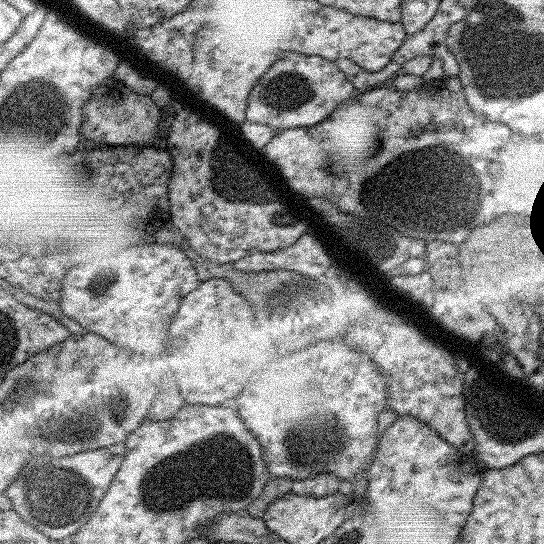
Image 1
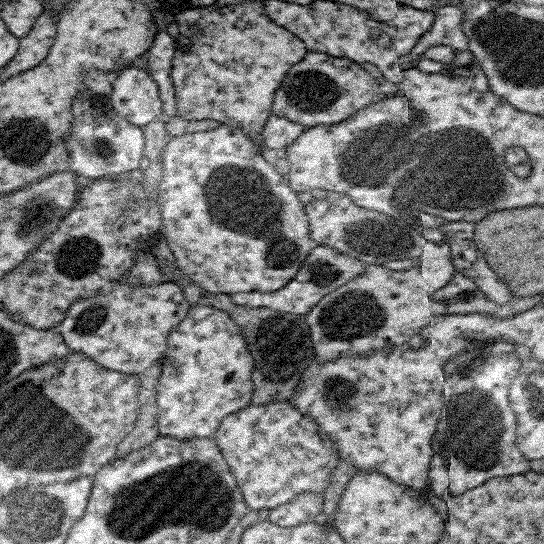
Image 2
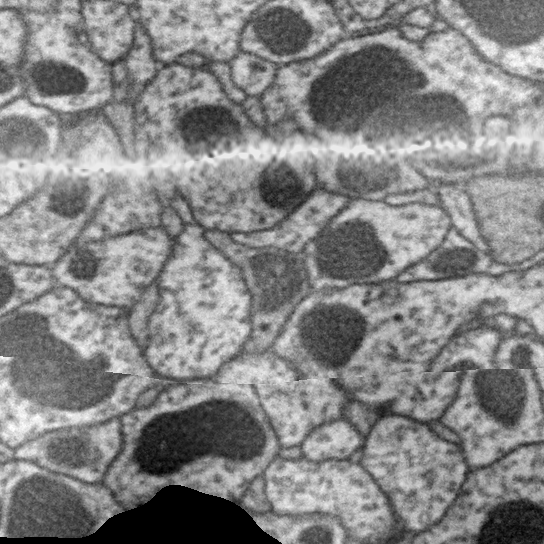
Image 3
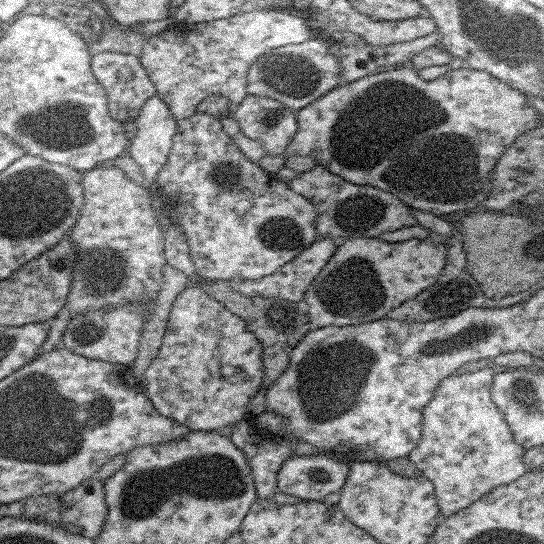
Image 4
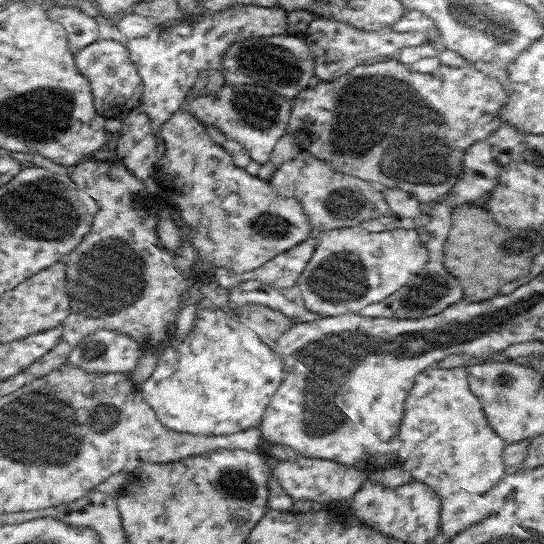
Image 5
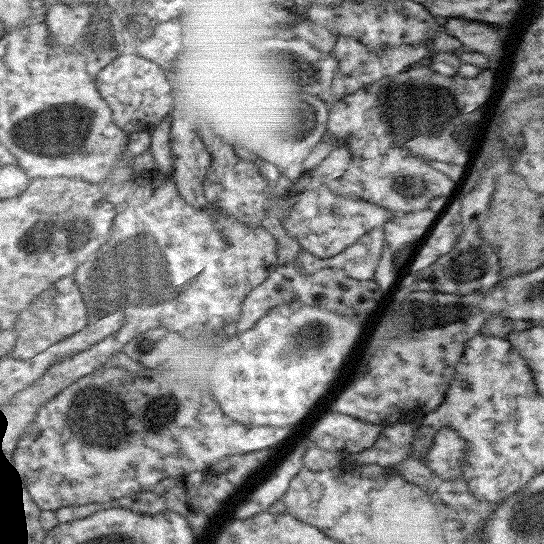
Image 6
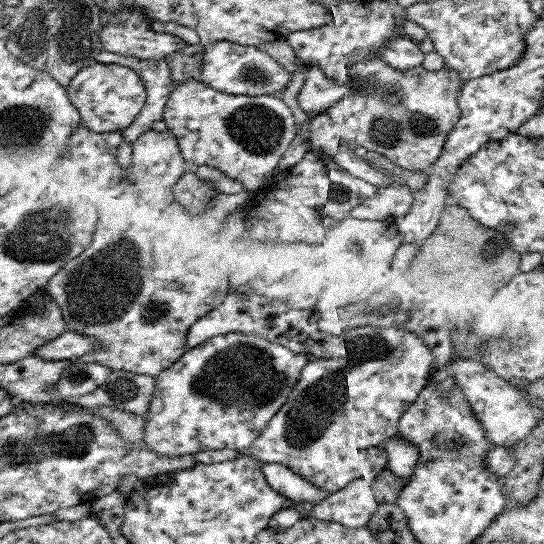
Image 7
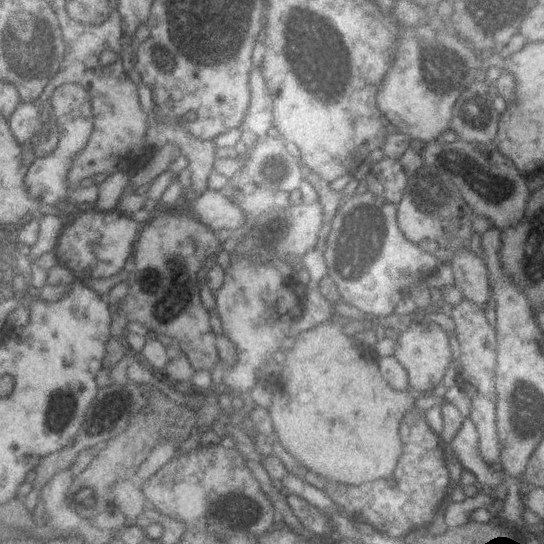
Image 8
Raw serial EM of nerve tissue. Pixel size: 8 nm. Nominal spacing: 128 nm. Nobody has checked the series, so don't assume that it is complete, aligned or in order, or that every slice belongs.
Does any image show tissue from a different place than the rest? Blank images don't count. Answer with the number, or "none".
8

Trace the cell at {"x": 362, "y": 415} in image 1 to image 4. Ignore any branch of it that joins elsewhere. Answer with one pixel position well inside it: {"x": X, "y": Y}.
{"x": 261, "y": 437}

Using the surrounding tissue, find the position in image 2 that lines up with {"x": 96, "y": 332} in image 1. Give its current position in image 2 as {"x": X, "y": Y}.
{"x": 92, "y": 353}

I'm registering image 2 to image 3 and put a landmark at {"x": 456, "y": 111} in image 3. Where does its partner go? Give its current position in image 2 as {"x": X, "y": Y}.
{"x": 479, "y": 145}

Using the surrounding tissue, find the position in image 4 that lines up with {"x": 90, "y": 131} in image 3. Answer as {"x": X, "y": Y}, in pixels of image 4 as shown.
{"x": 110, "y": 184}

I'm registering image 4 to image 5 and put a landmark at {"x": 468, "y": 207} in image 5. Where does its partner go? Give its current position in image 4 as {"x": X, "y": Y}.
{"x": 478, "y": 214}

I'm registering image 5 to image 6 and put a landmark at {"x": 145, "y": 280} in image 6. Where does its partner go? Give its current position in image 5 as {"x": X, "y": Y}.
{"x": 121, "y": 277}

